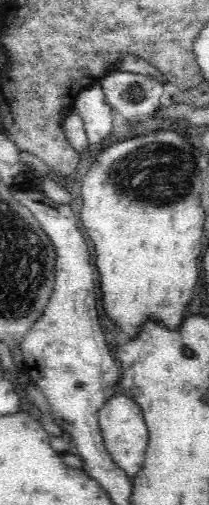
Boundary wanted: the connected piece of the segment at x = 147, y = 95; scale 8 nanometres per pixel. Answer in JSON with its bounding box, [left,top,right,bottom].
[100,73,164,125]

